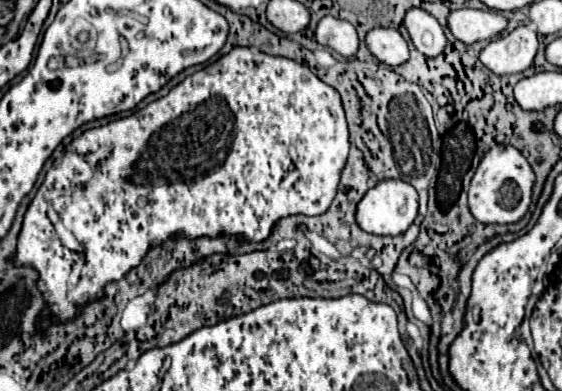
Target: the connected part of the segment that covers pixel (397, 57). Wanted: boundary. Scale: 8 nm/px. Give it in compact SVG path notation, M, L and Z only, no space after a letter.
M379 27L379 29L369 31L367 47L377 57L377 61L381 61L383 65L389 65L389 67L403 65L409 59L407 41L395 29Z

